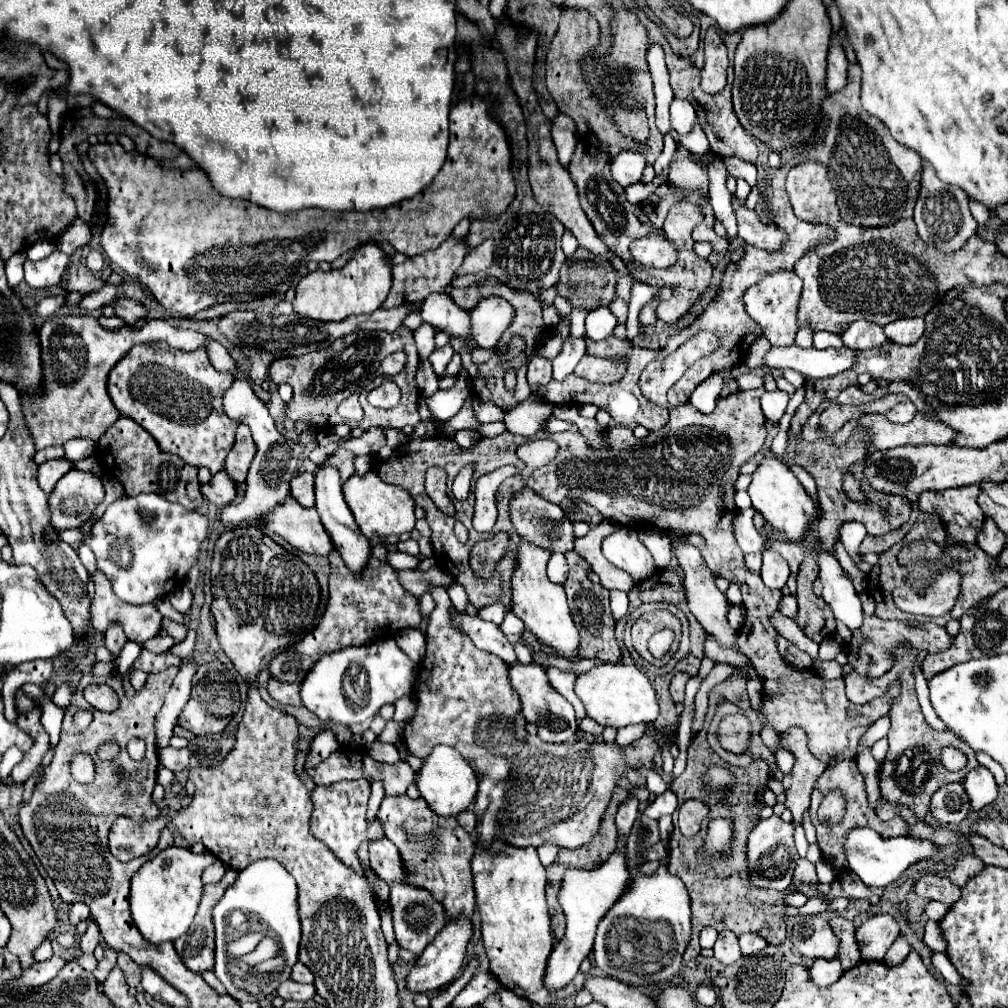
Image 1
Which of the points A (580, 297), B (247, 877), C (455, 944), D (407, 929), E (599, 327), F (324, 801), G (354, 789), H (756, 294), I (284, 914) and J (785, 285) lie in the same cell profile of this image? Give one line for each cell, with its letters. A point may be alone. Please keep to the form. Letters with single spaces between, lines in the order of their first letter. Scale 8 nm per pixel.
A
B I
C
D
E
F G
H J

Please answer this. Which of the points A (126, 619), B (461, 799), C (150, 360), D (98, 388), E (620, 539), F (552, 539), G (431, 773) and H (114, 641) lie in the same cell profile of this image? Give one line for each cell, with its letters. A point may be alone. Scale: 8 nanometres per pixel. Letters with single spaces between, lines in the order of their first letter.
A
B G
C
D
E
F
H

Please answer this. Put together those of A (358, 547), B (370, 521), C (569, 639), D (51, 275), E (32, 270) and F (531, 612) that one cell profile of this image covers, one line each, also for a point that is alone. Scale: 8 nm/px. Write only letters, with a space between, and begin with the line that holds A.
A
B
C F
D E

